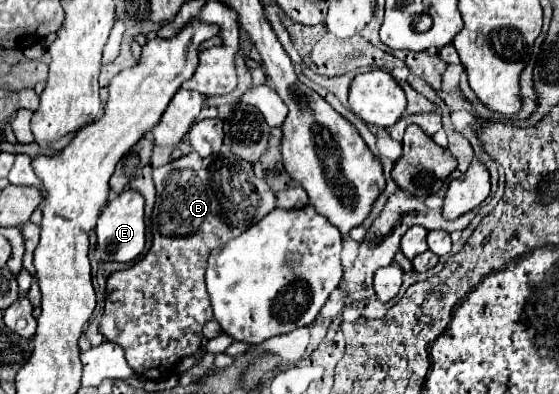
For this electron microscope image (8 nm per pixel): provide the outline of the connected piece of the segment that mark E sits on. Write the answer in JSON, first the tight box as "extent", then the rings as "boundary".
{"extent":[97,189,145,261],"boundary":[[[125,189],[121,195],[117,195],[115,199],[111,199],[99,219],[97,219],[97,247],[103,251],[103,261],[133,261],[135,257],[139,257],[139,253],[145,247],[145,217],[143,217],[143,209],[145,209],[145,199],[139,191],[135,189]]]}

